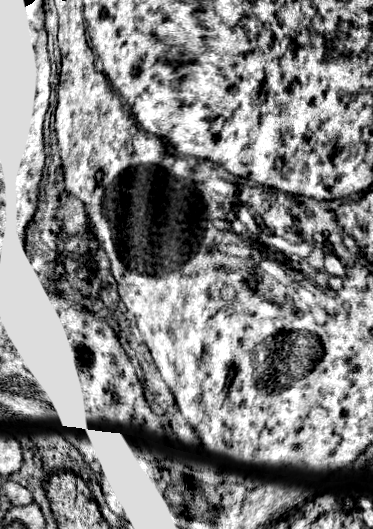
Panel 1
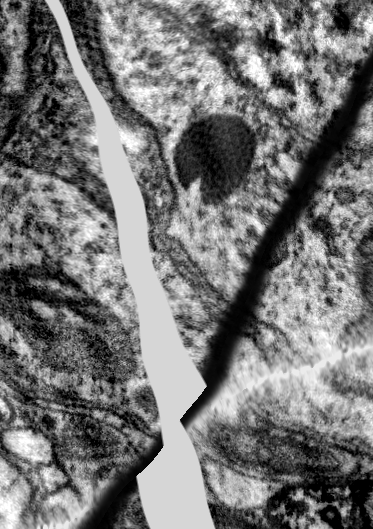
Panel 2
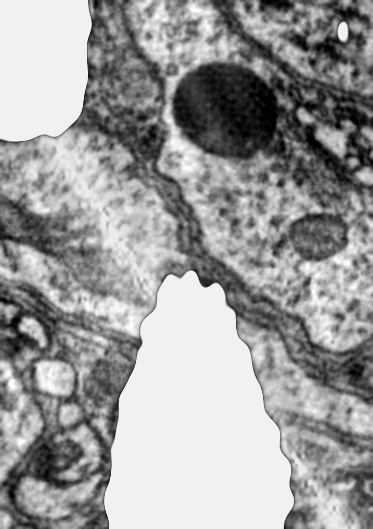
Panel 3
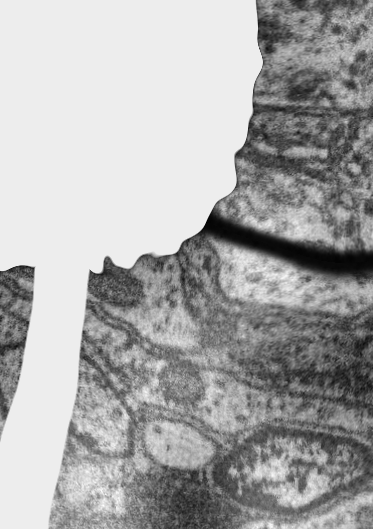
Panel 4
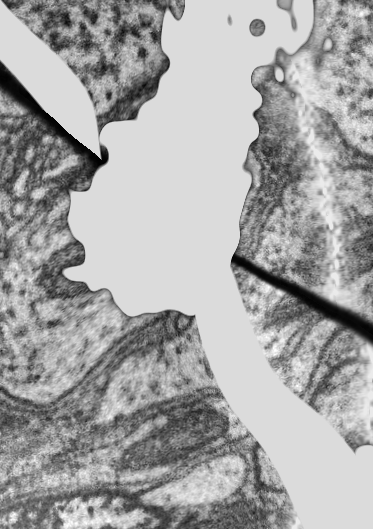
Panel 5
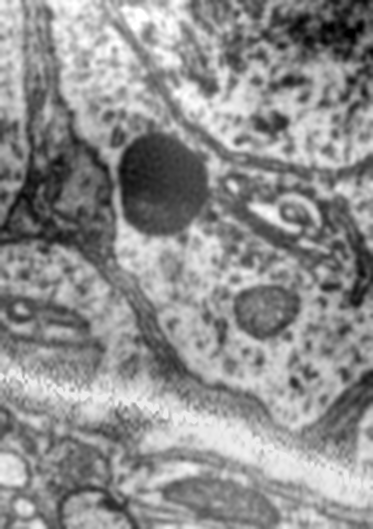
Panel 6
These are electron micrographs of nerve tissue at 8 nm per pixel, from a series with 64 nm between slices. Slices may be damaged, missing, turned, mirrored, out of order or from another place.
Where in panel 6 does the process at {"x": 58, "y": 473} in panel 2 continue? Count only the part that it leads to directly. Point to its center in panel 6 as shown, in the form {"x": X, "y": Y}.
{"x": 25, "y": 508}

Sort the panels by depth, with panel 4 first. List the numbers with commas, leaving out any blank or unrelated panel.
4, 1, 5, 6, 3, 2

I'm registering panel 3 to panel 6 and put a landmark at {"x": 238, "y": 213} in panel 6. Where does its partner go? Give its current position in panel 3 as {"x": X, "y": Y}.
{"x": 307, "y": 146}

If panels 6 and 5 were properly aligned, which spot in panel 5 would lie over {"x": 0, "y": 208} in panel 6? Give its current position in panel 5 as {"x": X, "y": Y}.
{"x": 354, "y": 125}

